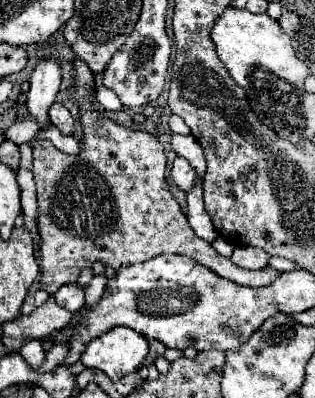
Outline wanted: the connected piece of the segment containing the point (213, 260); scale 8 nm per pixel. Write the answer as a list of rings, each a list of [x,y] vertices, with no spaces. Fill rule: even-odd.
[[[76,58],[74,62],[76,88],[74,100],[82,108],[84,138],[78,156],[62,154],[52,142],[38,140],[34,144],[34,182],[38,198],[38,234],[40,234],[40,290],[56,294],[68,282],[74,282],[82,268],[96,260],[114,270],[146,262],[158,254],[182,254],[208,266],[214,274],[228,278],[240,286],[268,286],[280,272],[262,268],[258,272],[244,270],[222,258],[212,244],[194,234],[178,202],[168,192],[164,178],[166,156],[156,136],[148,132],[128,130],[112,120],[100,118],[92,108],[94,74]]]

